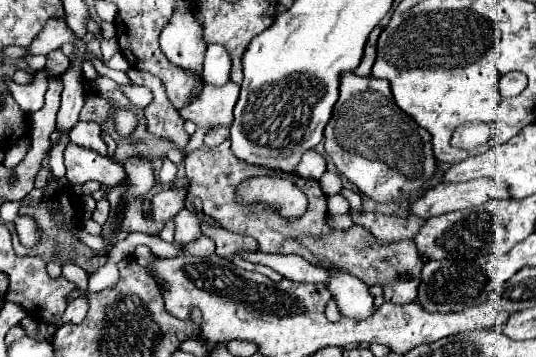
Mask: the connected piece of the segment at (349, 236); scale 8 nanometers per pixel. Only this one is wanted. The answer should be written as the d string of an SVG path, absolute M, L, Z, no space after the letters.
M224 140L218 146L200 146L192 150L186 156L186 176L190 178L190 188L188 192L198 196L204 204L204 214L214 218L222 228L238 234L248 234L258 240L260 252L266 254L298 254L306 258L308 262L316 266L338 266L342 270L350 270L350 274L358 276L366 284L380 284L384 288L384 298L386 302L394 304L408 304L416 300L416 288L420 284L420 270L422 262L418 258L416 246L412 240L400 240L400 242L390 242L390 244L380 244L364 226L352 226L350 230L338 232L332 230L326 224L326 196L318 184L318 180L312 178L300 178L296 174L284 174L284 178L290 178L296 182L302 192L308 196L310 204L306 214L292 221L278 218L278 214L266 212L264 208L252 208L244 210L238 206L232 198L232 190L250 176L274 176L274 170L250 166L248 162L242 162L240 158L234 158L234 152L230 148L230 140Z

